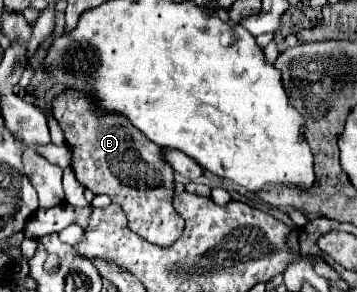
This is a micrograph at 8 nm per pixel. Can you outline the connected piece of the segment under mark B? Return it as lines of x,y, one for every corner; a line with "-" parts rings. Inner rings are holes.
74,89
58,93
52,101
54,117
58,119
66,137
66,145
72,151
72,171
76,179
94,195
108,195
114,203
118,203
128,215
128,225
134,233
138,233
140,237
144,237
154,245
162,245
162,247
172,245
182,235
184,219
180,219
180,215
172,207
174,169
164,161
164,149
148,141
148,137
142,131
138,131
122,113
98,115
98,109
92,103
94,101
90,93
74,91

